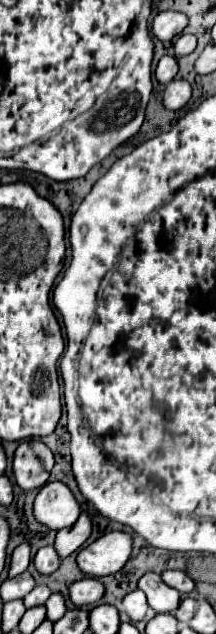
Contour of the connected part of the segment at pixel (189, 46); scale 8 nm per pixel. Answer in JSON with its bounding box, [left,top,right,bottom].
[174,35,196,55]

